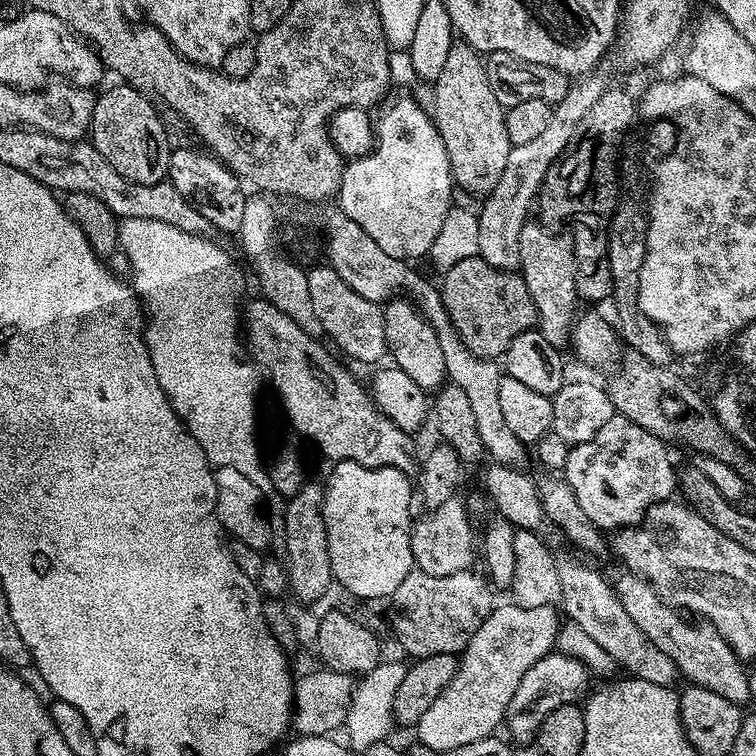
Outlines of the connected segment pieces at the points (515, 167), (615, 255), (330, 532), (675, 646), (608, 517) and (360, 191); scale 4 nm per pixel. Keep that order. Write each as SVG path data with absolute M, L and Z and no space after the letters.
M589 75L569 87L566 98L554 105L552 121L531 142L513 144L510 158L506 158L506 170L502 170L502 178L498 178L494 190L487 193L485 200L488 201L485 202L484 209L479 209L478 212L478 255L490 266L505 270L519 269L518 238L522 226L529 219L528 207L531 204L533 207L534 201L539 197L540 187L550 166L564 155L578 122L582 122L582 117L590 111L590 106L594 106L594 102L602 98L606 81L596 75Z
M628 224L625 228L609 227L608 230L608 261L610 262L610 274L612 275L611 299L616 300L615 327L618 335L631 351L642 354L651 364L667 365L670 357L668 343L664 341L664 331L653 320L646 318L636 301L638 292L638 274L642 266L642 258L645 250L644 228Z
M341 460L331 465L332 473L324 484L324 521L326 522L326 546L330 550L330 566L332 567L332 579L337 585L341 584L352 596L360 600L384 600L387 601L402 586L402 578L406 578L414 570L412 556L412 536L414 515L412 516L412 500L414 504L414 484L411 479L404 477L405 473L399 468L367 468L358 462Z
M627 570L621 571L621 573L621 576L614 580L614 591L617 600L622 602L622 606L626 606L626 614L630 614L630 618L634 618L638 630L642 630L642 634L646 634L646 638L650 638L650 642L654 642L654 646L658 646L658 650L662 650L662 654L666 654L666 658L674 661L677 673L683 679L685 676L689 685L697 684L706 690L714 690L714 694L722 694L722 698L728 698L730 702L741 706L747 705L749 703L750 688L745 665L740 657L734 654L734 650L724 641L722 636L713 630L711 624L707 622L688 624L689 617L681 614L672 605L665 602L646 581Z
M613 414L610 422L588 442L569 447L562 469L578 506L586 513L593 526L601 530L619 530L639 524L644 513L654 504L667 500L678 488L678 474L672 470L668 457L669 445L659 440L650 430L642 430L626 417Z
M406 96L389 97L379 105L377 111L373 125L374 147L365 155L345 163L340 179L338 208L354 222L358 222L358 226L390 257L415 260L422 255L425 257L431 251L434 238L442 226L442 219L452 206L450 196L454 193L454 181L448 151L431 115L412 99Z

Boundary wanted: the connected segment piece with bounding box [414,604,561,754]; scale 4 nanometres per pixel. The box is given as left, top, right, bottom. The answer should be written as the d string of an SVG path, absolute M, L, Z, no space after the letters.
M552 604L533 608L493 607L464 647L452 681L430 702L430 710L415 724L415 739L437 754L451 754L458 746L493 735L505 719L508 703L514 698L518 682L522 682L522 674L557 647L561 617L558 612L556 617L554 609Z

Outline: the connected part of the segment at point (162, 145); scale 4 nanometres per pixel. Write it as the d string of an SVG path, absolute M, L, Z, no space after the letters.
M116 82L113 88L96 96L90 142L98 154L102 154L102 158L106 158L106 162L130 182L158 184L167 177L172 148L155 107L157 105L145 93L127 82Z

